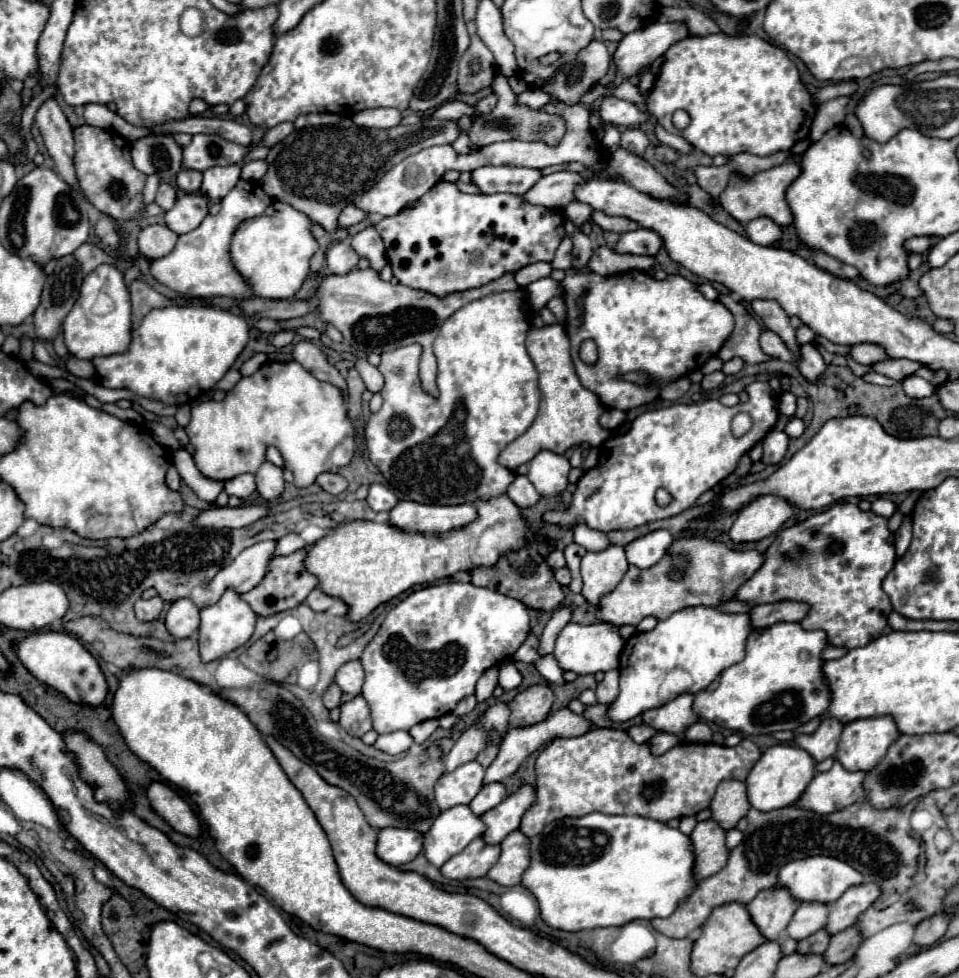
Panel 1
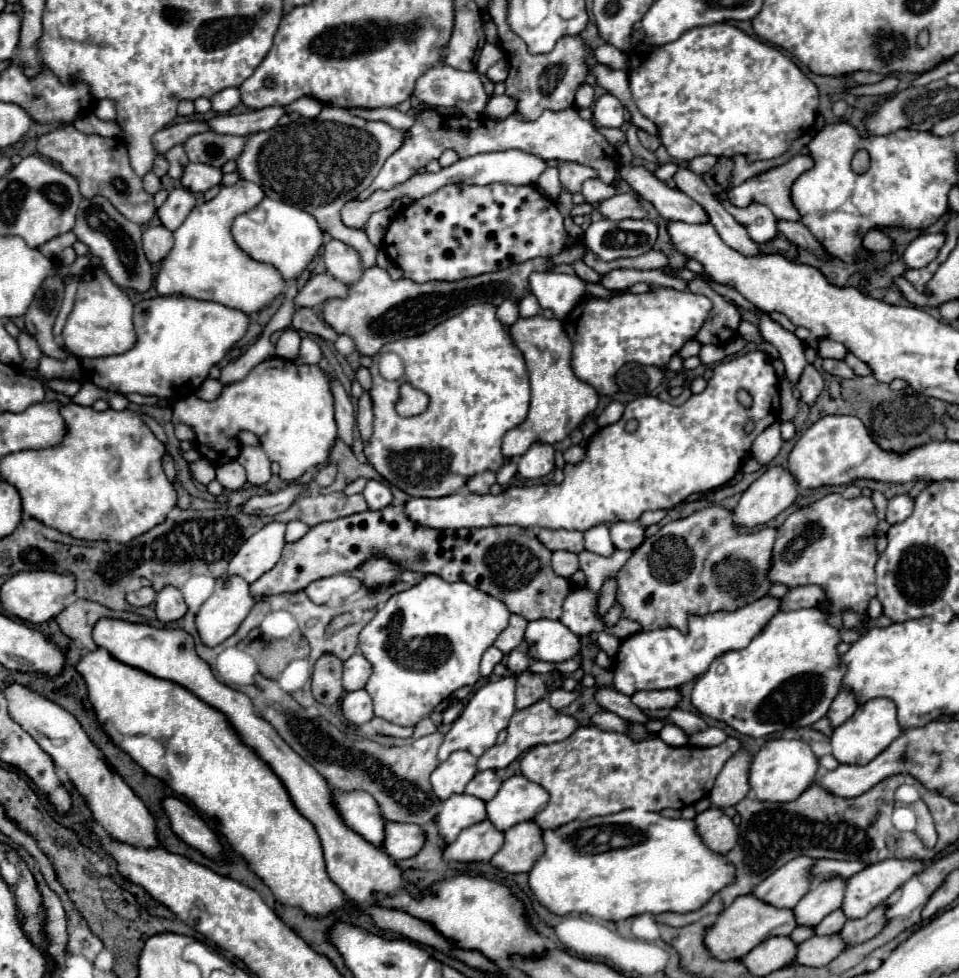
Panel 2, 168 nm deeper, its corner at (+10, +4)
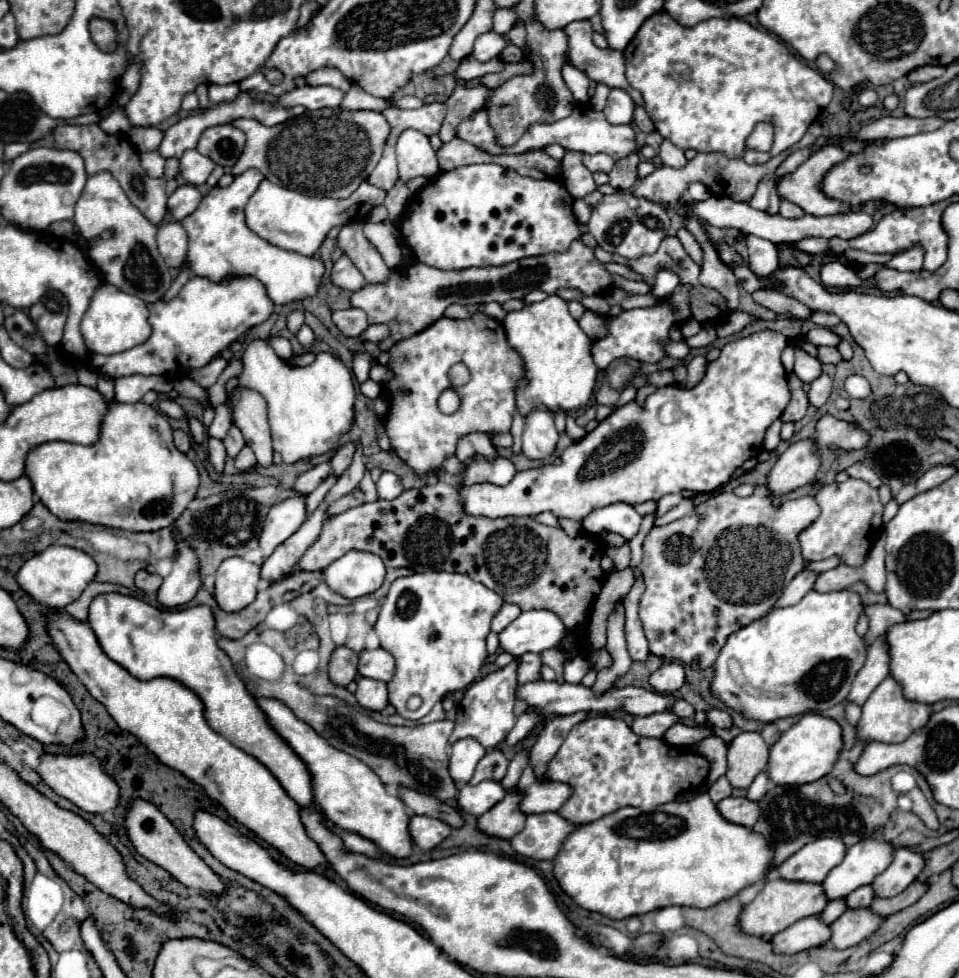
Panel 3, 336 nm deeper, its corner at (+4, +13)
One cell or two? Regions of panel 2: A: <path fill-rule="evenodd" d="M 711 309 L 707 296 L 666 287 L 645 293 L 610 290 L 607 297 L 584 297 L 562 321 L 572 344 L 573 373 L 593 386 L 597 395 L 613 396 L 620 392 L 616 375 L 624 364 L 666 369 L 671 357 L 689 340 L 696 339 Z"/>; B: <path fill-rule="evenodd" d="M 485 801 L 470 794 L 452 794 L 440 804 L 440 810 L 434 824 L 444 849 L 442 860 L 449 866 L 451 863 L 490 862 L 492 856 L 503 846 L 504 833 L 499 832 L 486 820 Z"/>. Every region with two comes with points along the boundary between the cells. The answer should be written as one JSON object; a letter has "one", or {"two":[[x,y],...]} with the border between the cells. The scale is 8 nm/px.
{"A":"one","B":{"two":[[485,819],[464,828],[453,841],[444,847]]}}

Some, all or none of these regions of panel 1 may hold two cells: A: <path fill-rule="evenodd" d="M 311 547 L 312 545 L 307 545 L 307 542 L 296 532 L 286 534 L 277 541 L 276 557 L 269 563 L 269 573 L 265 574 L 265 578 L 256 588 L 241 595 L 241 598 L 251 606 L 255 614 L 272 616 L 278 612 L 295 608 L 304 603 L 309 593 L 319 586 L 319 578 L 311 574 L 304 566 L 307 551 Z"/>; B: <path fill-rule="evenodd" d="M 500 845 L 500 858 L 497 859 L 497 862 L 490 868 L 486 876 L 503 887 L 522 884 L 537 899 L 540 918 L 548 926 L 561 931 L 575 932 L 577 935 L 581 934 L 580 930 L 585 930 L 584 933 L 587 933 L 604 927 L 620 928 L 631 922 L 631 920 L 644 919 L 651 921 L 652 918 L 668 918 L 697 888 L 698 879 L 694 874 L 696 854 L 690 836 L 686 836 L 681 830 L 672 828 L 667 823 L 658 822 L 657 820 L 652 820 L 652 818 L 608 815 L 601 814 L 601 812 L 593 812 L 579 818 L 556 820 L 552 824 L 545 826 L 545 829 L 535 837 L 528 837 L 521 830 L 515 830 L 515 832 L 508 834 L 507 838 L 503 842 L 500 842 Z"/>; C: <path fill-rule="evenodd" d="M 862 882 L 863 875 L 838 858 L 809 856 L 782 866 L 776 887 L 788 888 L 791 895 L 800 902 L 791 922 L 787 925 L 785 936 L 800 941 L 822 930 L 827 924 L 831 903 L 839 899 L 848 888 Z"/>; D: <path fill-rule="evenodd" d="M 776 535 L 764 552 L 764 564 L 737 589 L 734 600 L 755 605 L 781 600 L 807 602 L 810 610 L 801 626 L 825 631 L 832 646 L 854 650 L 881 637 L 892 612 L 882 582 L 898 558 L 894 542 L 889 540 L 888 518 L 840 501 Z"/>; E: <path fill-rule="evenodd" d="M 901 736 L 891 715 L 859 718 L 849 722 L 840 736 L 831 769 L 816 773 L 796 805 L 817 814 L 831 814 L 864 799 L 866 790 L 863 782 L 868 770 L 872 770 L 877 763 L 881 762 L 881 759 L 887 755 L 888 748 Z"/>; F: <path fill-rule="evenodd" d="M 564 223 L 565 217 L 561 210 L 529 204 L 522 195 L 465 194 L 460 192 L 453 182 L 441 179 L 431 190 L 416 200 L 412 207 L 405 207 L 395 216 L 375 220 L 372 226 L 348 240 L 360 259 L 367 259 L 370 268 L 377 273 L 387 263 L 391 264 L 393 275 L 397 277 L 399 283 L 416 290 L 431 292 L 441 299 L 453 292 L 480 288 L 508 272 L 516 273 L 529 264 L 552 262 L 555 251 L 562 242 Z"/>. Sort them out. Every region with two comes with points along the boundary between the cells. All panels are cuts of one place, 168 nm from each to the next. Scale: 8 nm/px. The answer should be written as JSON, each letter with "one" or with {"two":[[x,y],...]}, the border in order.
{"A":{"two":[[307,546],[286,555],[276,556]]},"B":{"two":[[530,837],[530,862],[522,874],[521,883]]},"C":{"two":[[800,903],[802,901],[823,901],[830,905]]},"D":"one","E":{"two":[[834,759],[846,769],[851,771],[860,769],[866,772]]},"F":{"two":[[374,224],[383,242],[388,262]]}}

